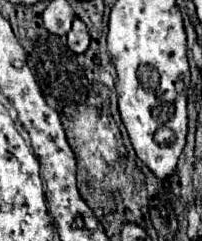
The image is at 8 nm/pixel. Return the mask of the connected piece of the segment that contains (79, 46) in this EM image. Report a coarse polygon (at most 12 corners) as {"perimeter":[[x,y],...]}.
{"perimeter":[[79,20],[67,34],[67,46],[83,54],[89,46],[89,30]]}

